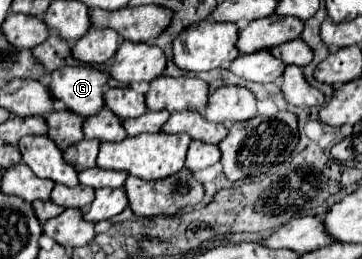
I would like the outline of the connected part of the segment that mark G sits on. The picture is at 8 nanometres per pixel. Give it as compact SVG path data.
M93 65L63 67L51 73L49 91L55 99L63 101L73 113L91 117L105 105L103 93L107 81L109 73Z

